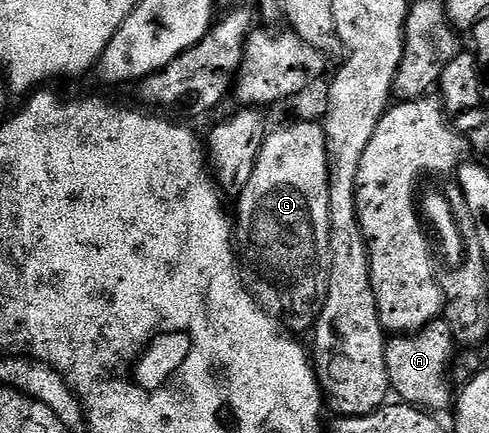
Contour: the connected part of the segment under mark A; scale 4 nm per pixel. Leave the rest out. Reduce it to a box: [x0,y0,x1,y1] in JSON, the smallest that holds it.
[386,319,458,413]

